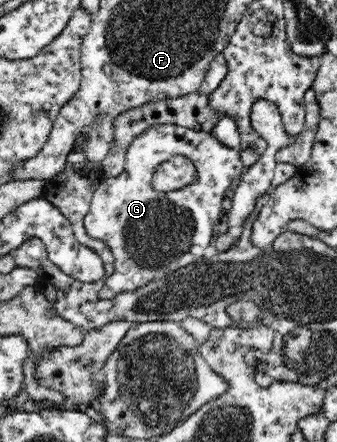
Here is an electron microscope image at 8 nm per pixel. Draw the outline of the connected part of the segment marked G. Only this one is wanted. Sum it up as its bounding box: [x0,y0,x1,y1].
[83,124,244,300]

